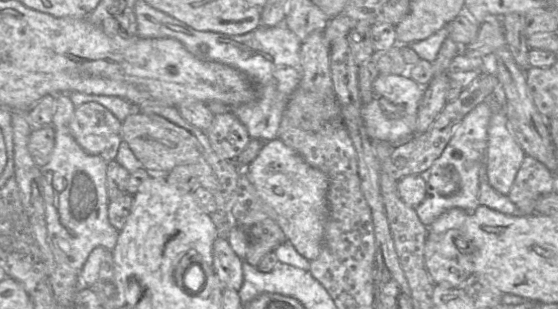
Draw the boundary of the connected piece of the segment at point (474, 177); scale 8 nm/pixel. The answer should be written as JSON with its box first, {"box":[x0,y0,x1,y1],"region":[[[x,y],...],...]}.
{"box":[414,99,492,227],"region":[[[488,99],[474,107],[456,126],[441,155],[429,169],[421,173],[426,182],[424,200],[414,208],[419,220],[427,227],[452,208],[476,209],[479,203],[480,171],[485,166],[488,146],[488,127],[492,110]]]}

